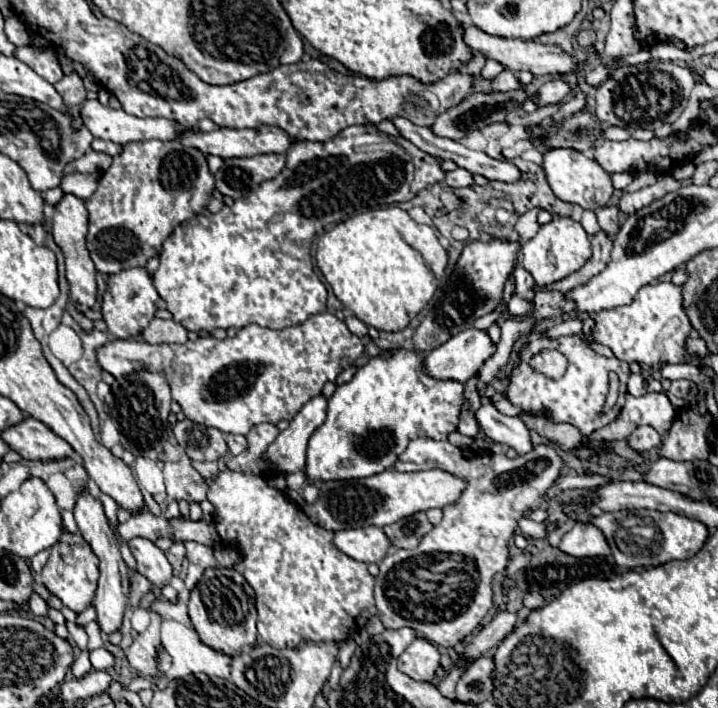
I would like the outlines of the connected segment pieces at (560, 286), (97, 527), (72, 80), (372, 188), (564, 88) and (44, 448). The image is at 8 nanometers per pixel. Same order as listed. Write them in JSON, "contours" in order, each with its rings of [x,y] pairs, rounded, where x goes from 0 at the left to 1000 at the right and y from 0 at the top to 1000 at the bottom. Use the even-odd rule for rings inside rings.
{"contours":[[[[833,326],[827,332],[822,332],[822,343],[825,343],[825,363],[813,371],[811,380],[805,380],[805,386],[797,386],[794,391],[763,403],[760,408],[777,408],[777,411],[794,411],[805,403],[813,403],[822,391],[833,388],[850,369],[850,352],[852,352],[852,335],[841,326]]],[[[117,694],[109,702],[109,710],[103,716],[103,730],[109,739],[109,747],[114,753],[114,758],[120,761],[120,767],[128,773],[131,784],[139,790],[139,818],[136,818],[136,832],[134,832],[134,843],[128,849],[128,855],[134,857],[136,866],[136,883],[142,888],[142,894],[156,894],[164,891],[170,883],[170,871],[173,871],[173,860],[175,860],[175,849],[178,849],[178,832],[181,832],[181,806],[175,801],[175,795],[170,792],[159,750],[145,727],[145,719],[139,713],[136,705],[131,705],[123,694]]],[[[92,106],[75,120],[75,126],[84,131],[86,143],[97,148],[92,162],[103,165],[103,177],[114,177],[114,165],[109,160],[109,154],[114,154],[114,143],[120,143],[120,126],[114,120],[114,112],[109,106]]],[[[490,177],[451,202],[418,199],[398,213],[398,236],[387,250],[368,256],[348,275],[329,281],[326,290],[312,290],[306,301],[270,306],[240,326],[228,340],[223,377],[212,388],[214,408],[231,425],[240,453],[273,470],[295,470],[304,462],[326,462],[331,468],[351,456],[373,465],[418,459],[432,445],[454,439],[454,405],[437,386],[432,366],[437,329],[451,323],[460,309],[462,315],[474,315],[487,304],[571,284],[585,267],[613,258],[616,250],[621,250],[621,244],[607,222],[574,208],[563,194],[543,196],[543,191],[529,188],[521,179]]],[[[772,112],[772,114],[763,114],[758,117],[752,126],[749,126],[749,137],[752,137],[752,145],[749,151],[758,151],[758,148],[766,148],[766,145],[777,145],[783,143],[786,137],[791,137],[797,131],[797,120],[786,112]]],[[[36,589],[22,603],[3,612],[6,623],[39,651],[81,651],[103,643],[97,626],[47,589]]]]}

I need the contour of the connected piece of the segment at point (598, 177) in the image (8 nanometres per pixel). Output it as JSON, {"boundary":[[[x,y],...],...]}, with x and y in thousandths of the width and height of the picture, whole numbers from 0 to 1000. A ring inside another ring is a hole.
{"boundary":[[[763,210],[758,216],[758,244],[769,270],[791,287],[805,287],[811,295],[833,295],[847,287],[855,273],[850,247],[825,225],[813,222],[802,210]]]}

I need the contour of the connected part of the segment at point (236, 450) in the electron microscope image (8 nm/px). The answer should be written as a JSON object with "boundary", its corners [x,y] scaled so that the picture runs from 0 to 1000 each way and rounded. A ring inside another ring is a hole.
{"boundary":[[[315,614],[315,626],[323,643],[334,643],[337,637],[345,634],[345,623],[340,614]]]}

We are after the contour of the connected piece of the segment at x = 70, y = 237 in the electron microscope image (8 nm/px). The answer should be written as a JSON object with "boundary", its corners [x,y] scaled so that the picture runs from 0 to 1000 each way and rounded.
{"boundary":[[[89,273],[86,281],[75,290],[72,332],[78,346],[86,352],[92,363],[92,394],[97,403],[97,425],[106,431],[111,442],[120,442],[134,425],[134,377],[120,352],[120,329],[123,329],[123,298],[117,284],[100,273]]]}

